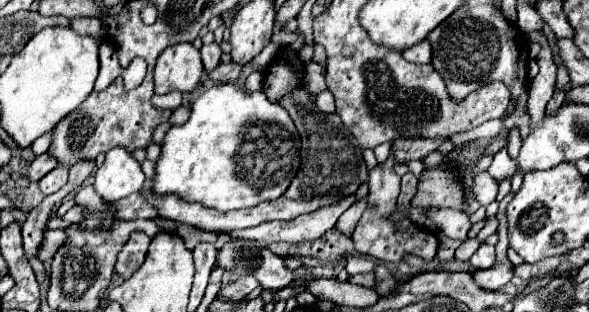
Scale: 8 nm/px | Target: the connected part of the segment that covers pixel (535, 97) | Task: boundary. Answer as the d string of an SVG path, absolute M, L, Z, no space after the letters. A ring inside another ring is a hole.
M530 31L528 39L532 43L540 45L540 53L536 57L540 73L536 75L536 79L530 85L530 99L528 99L528 113L532 117L532 127L534 123L540 121L540 117L544 117L544 109L546 103L552 99L554 95L554 85L556 85L556 63L552 59L552 49L548 45L548 39L542 31Z

